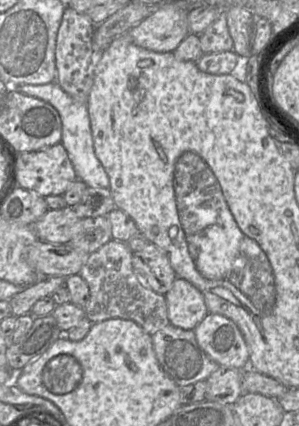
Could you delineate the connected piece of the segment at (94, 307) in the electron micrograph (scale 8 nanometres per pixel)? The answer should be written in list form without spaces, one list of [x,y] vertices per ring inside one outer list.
[[[111,239],[87,257],[79,272],[90,290],[84,311],[92,323],[111,318],[132,320],[146,333],[153,335],[170,324],[166,298],[140,280],[133,269],[132,256],[133,252],[125,242]]]

